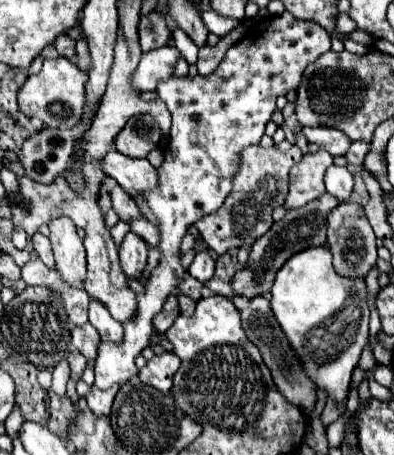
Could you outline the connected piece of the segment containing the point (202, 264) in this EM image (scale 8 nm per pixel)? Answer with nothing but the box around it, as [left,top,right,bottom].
[188,252,214,282]

